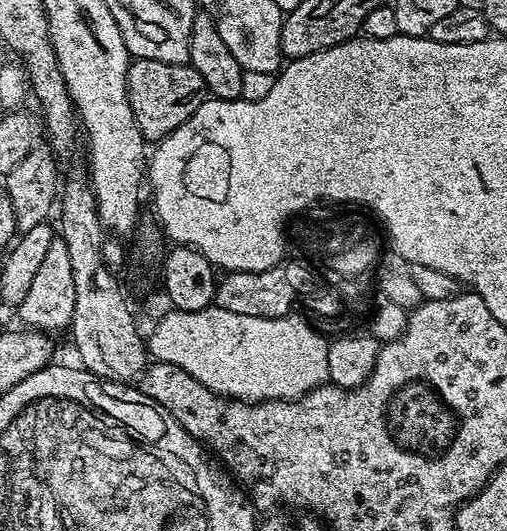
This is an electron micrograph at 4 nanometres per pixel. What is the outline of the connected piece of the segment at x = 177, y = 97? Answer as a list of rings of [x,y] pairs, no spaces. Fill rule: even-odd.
[[[134,59],[126,74],[126,96],[142,136],[147,141],[157,141],[187,123],[198,106],[207,102],[208,92],[204,77],[200,77],[200,73],[189,62],[165,63]]]

